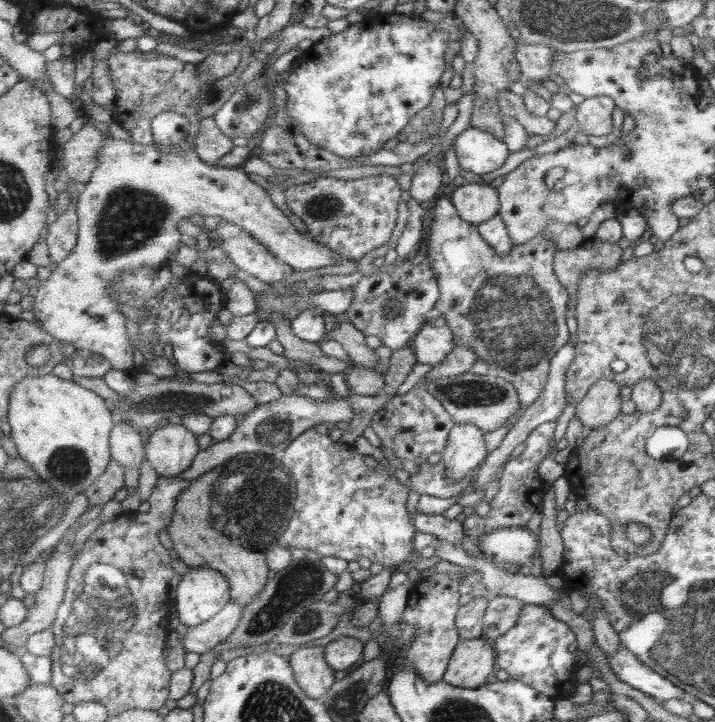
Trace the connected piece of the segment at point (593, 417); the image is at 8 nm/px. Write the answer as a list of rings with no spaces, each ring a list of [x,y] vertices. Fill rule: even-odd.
[[[600,379],[587,392],[586,398],[575,405],[575,416],[581,420],[584,426],[590,429],[607,426],[607,424],[611,423],[612,420],[616,418],[616,415],[621,412],[622,396],[623,388],[621,388],[619,384],[616,384],[613,380]]]

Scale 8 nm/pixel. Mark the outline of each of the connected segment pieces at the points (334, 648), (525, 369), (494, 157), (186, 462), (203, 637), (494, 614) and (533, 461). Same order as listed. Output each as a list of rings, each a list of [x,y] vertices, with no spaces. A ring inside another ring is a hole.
[[[341,637],[327,645],[328,662],[337,670],[348,670],[364,656],[365,642],[360,638]]]
[[[442,194],[435,206],[426,249],[441,287],[437,314],[447,317],[455,331],[457,345],[473,346],[478,356],[490,366],[487,375],[500,374],[518,386],[523,410],[509,422],[516,424],[527,412],[527,408],[543,395],[550,376],[551,360],[570,337],[564,318],[566,304],[569,304],[568,294],[555,275],[554,242],[540,235],[530,243],[516,245],[512,254],[504,256],[482,236],[479,225],[464,220],[455,201]]]
[[[474,126],[458,137],[456,151],[463,168],[481,176],[502,168],[511,154],[505,141]]]
[[[169,424],[151,435],[147,458],[161,478],[176,478],[195,463],[200,451],[195,432],[184,424]]]
[[[232,600],[215,619],[189,628],[187,636],[182,641],[182,646],[186,651],[196,652],[199,655],[210,652],[226,642],[236,632],[236,628],[244,617],[244,610],[244,605]]]
[[[495,596],[492,598],[489,601],[485,620],[485,636],[496,640],[516,628],[520,618],[522,618],[526,603],[525,600],[513,596]]]
[[[550,421],[541,424],[532,434],[525,440],[527,449],[522,453],[522,456],[518,460],[511,460],[506,465],[508,472],[514,472],[514,484],[516,486],[501,486],[501,491],[497,494],[495,499],[491,503],[491,511],[486,516],[479,516],[478,514],[470,515],[465,522],[464,530],[466,530],[467,536],[464,539],[464,550],[476,558],[482,558],[482,560],[488,560],[488,562],[495,562],[508,570],[511,573],[522,573],[527,571],[524,566],[516,565],[512,563],[500,563],[496,561],[496,558],[488,557],[488,554],[484,553],[484,545],[482,540],[484,536],[490,536],[492,532],[496,530],[502,530],[502,528],[516,528],[516,526],[527,526],[528,522],[536,516],[536,514],[543,514],[544,512],[544,494],[540,494],[544,490],[544,480],[540,478],[540,464],[544,462],[546,458],[546,452],[548,452],[548,444],[554,436],[554,428],[556,428],[556,421]]]

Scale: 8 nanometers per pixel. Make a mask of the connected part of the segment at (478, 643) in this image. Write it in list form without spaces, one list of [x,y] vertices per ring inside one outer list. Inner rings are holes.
[[[485,638],[462,639],[452,657],[445,680],[459,687],[478,689],[496,670],[496,650]]]

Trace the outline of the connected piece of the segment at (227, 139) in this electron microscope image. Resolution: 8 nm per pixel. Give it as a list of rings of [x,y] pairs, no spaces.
[[[214,116],[206,117],[198,134],[198,154],[204,161],[217,165],[236,148],[232,139],[234,138],[220,128],[219,121]]]

